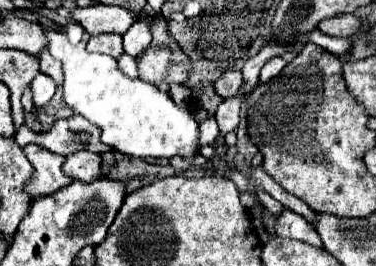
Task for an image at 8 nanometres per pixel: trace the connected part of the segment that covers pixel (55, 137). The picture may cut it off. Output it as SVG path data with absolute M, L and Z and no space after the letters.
M73 115L69 119L57 119L49 131L39 135L27 127L23 131L27 131L29 137L27 143L41 145L59 155L69 155L81 149L95 153L109 151L109 147L103 145L99 139L97 125L85 121L85 117L81 115Z

